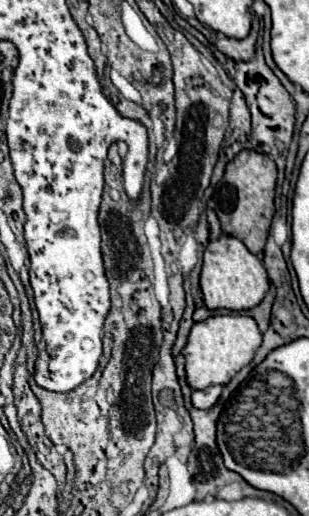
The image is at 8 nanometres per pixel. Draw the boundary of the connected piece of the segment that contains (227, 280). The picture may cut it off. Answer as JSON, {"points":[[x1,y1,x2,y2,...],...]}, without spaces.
{"points":[[227,234,207,244,203,252,199,282,201,282,203,302,209,310,219,310,219,308,237,310,237,312,251,310,263,300,265,292,269,290,269,278,263,268,263,262,257,256,253,256,241,240]]}

